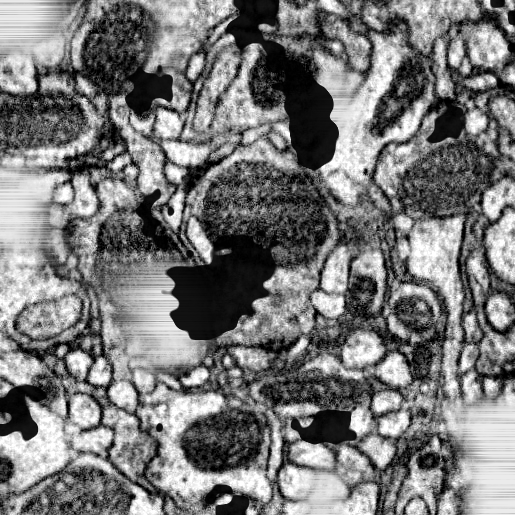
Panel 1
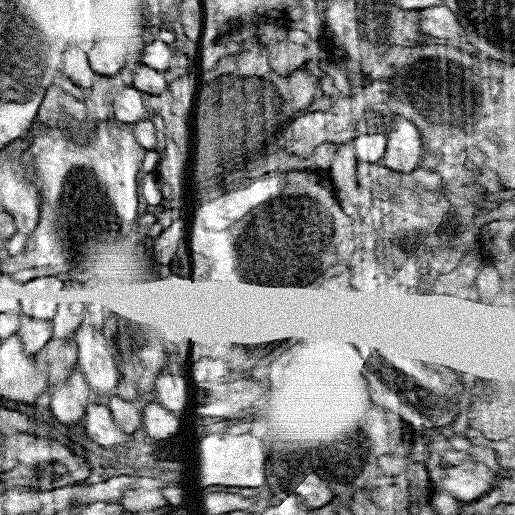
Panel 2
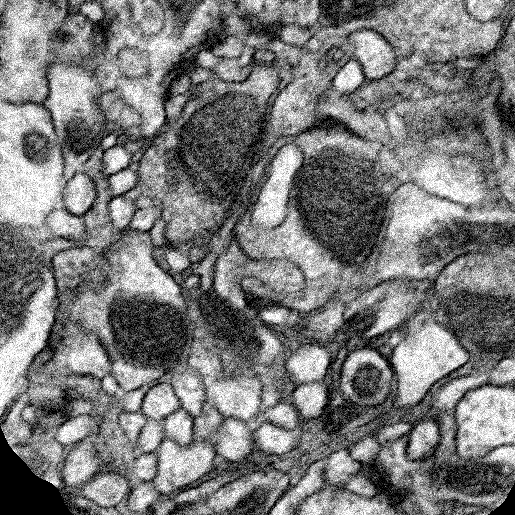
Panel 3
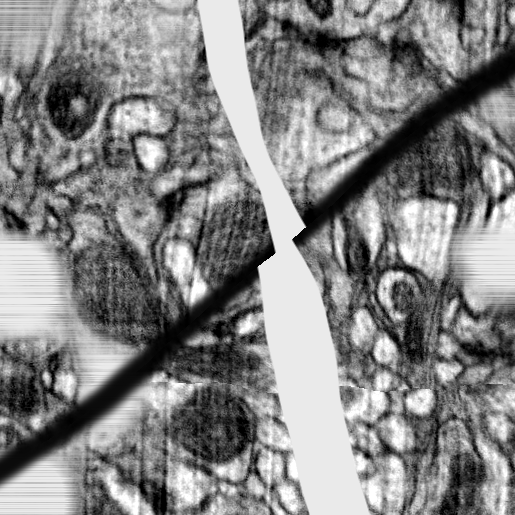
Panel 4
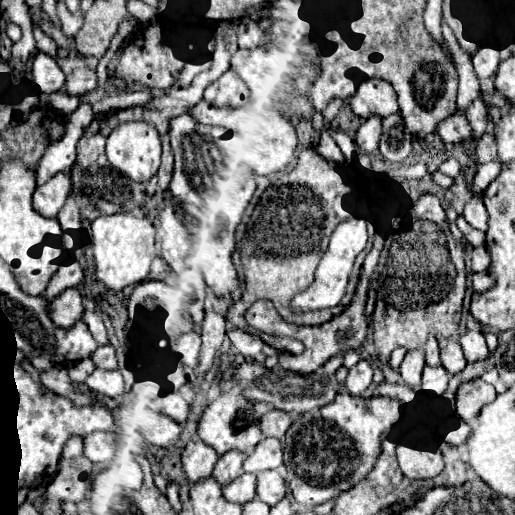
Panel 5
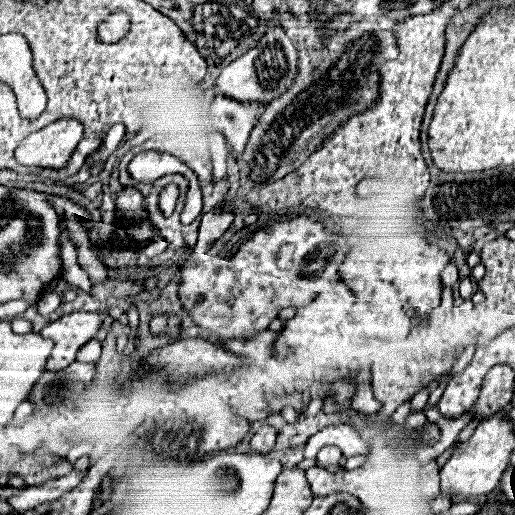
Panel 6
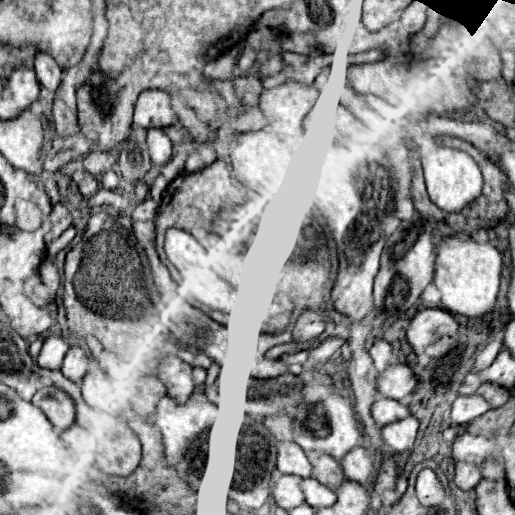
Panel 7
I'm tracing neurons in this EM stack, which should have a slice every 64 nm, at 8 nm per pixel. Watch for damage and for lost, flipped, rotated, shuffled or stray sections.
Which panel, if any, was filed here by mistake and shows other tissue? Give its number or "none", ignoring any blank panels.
6

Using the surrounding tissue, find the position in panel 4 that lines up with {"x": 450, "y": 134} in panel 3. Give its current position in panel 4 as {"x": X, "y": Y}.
{"x": 298, "y": 103}

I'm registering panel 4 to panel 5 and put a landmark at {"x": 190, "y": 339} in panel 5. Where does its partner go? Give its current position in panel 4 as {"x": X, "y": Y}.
{"x": 361, "y": 312}

